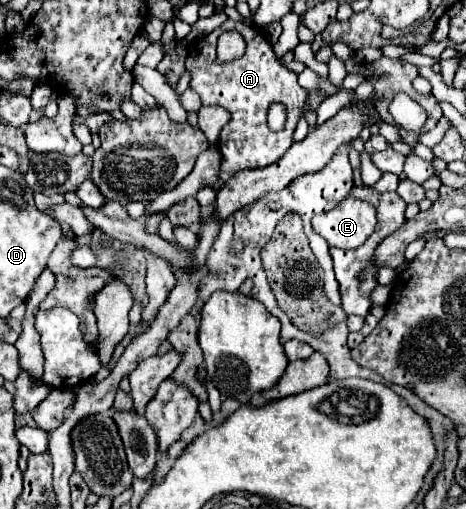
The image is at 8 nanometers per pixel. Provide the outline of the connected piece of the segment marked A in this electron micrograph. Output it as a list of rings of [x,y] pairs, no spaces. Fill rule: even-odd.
[[[227,20],[205,38],[189,44],[185,70],[191,76],[189,88],[201,96],[203,106],[223,106],[231,114],[231,120],[223,126],[219,136],[219,152],[221,152],[219,184],[225,184],[239,170],[269,166],[285,154],[285,150],[291,146],[293,130],[299,118],[303,116],[307,90],[299,86],[297,74],[277,60],[277,54],[273,52],[273,46],[263,30],[249,28],[235,20]],[[225,30],[241,32],[247,50],[239,60],[217,64],[215,46],[217,38]],[[271,102],[283,102],[287,106],[287,122],[281,132],[269,132],[267,128],[267,108]]]

